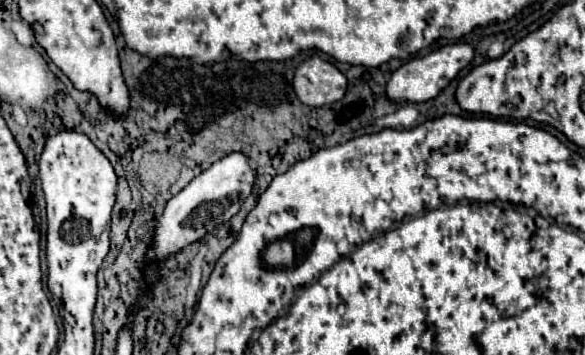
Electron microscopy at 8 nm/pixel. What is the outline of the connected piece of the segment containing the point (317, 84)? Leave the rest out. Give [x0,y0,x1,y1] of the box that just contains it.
[293,56,347,106]

